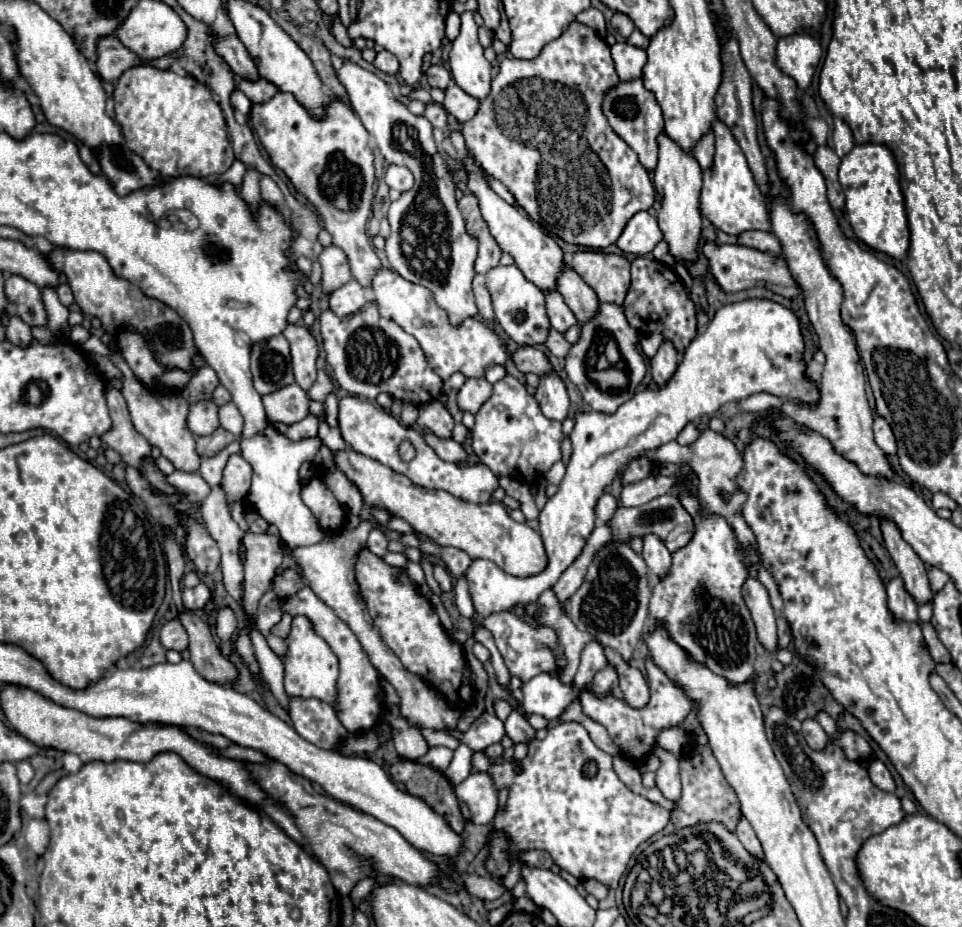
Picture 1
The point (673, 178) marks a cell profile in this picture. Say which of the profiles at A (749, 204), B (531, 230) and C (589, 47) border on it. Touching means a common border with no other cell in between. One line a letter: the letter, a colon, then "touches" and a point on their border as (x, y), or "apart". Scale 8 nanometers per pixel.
A: touches (699, 194)
B: apart
C: touches (653, 185)

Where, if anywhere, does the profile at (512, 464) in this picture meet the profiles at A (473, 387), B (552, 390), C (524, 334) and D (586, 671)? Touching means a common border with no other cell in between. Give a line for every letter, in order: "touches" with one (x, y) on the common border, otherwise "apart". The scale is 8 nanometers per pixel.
A: touches (486, 399)
B: touches (543, 413)
C: apart
D: apart

